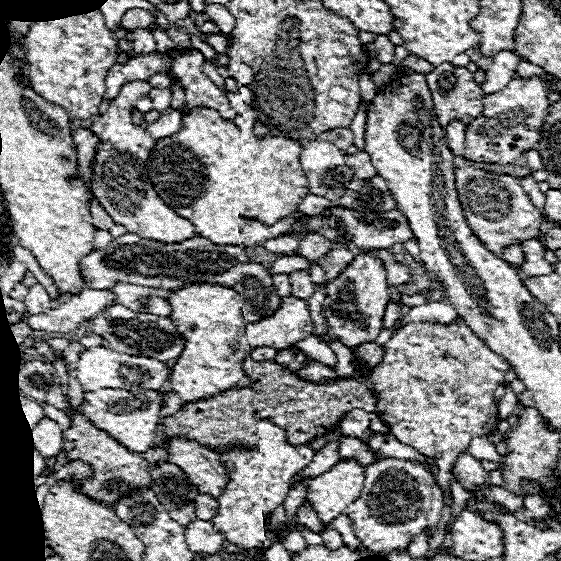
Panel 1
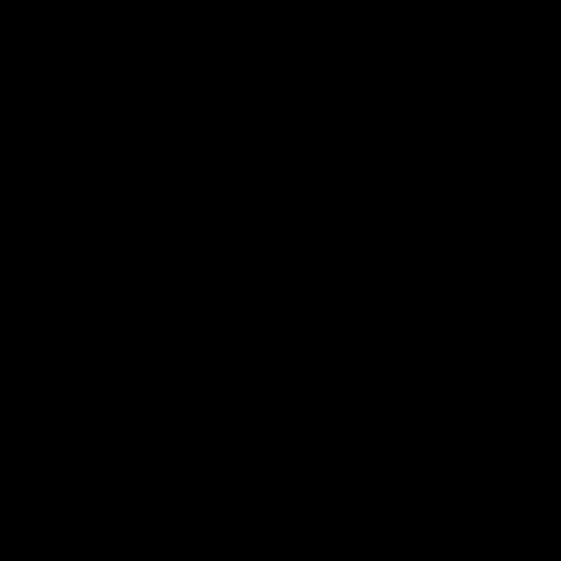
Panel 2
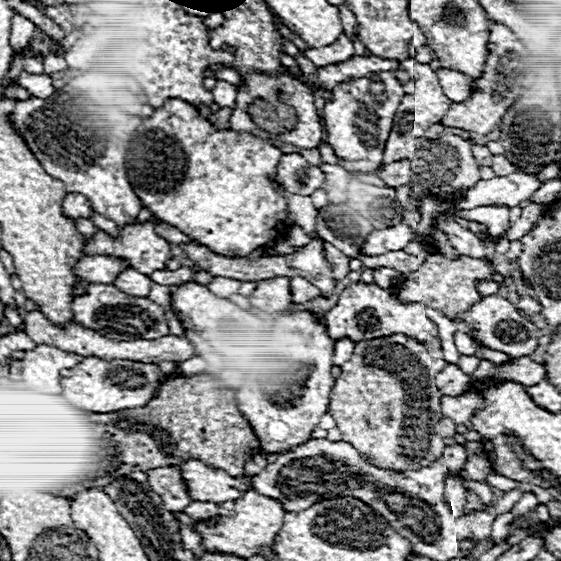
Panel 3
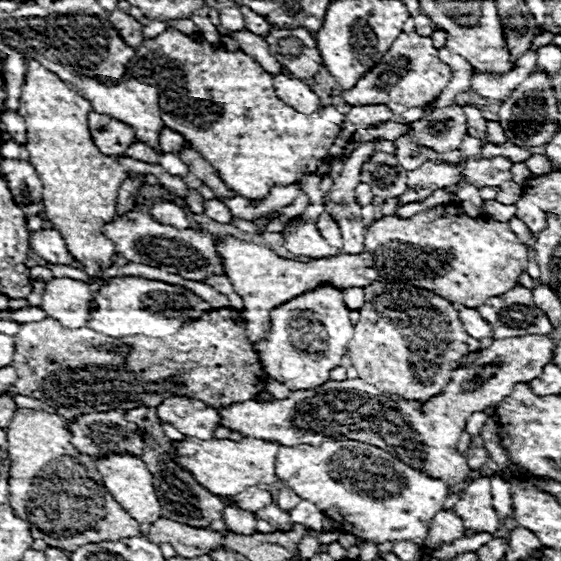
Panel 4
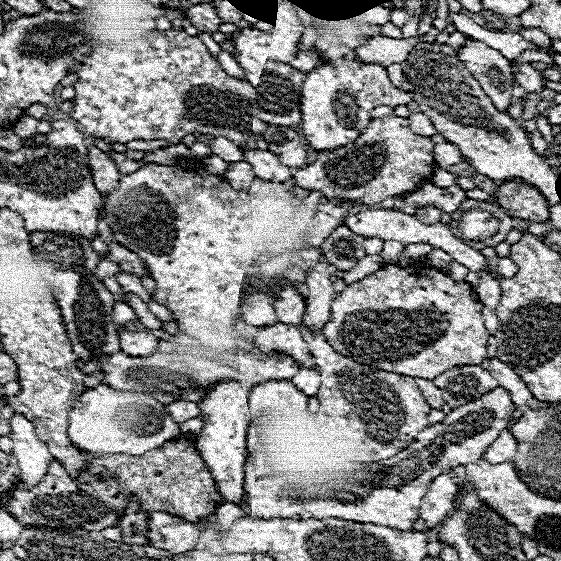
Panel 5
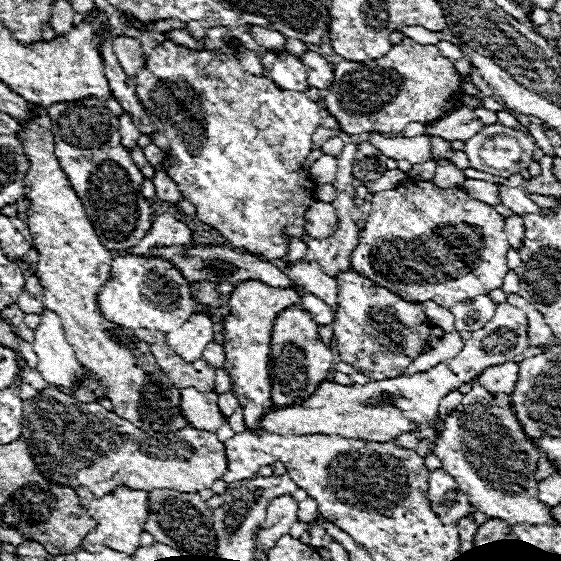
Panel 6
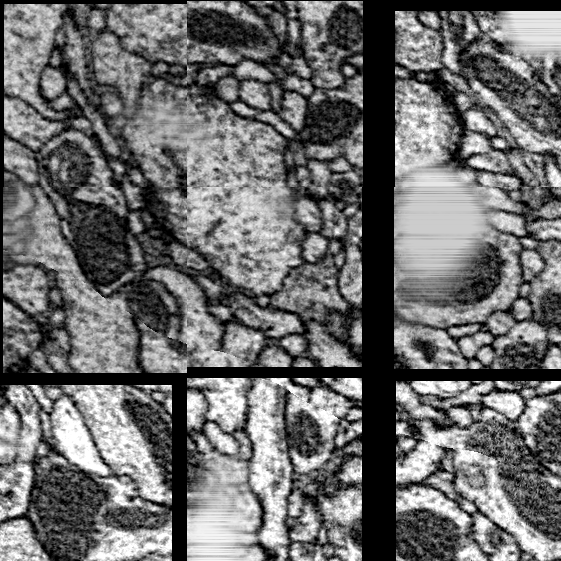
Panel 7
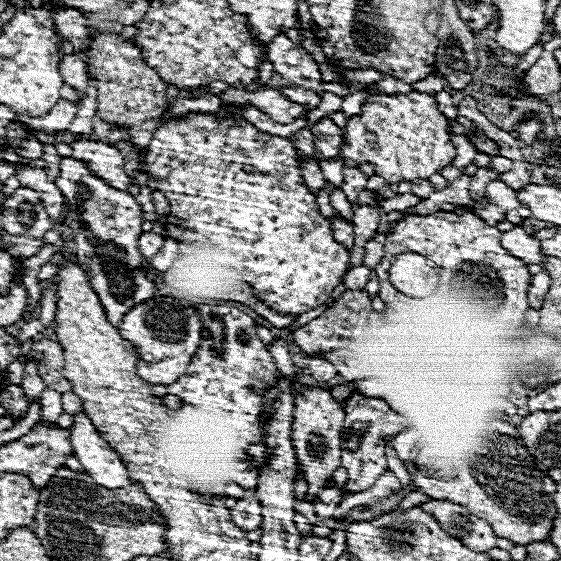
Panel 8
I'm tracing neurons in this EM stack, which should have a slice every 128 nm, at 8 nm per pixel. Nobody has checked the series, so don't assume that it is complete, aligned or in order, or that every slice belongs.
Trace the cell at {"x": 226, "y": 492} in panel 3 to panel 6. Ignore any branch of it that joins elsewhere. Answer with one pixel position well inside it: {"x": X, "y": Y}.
{"x": 380, "y": 411}

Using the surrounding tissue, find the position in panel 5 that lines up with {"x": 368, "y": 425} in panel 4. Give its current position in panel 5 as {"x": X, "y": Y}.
{"x": 332, "y": 500}

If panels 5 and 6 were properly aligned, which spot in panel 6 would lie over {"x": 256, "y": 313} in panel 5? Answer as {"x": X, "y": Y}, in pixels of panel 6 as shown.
{"x": 274, "y": 230}

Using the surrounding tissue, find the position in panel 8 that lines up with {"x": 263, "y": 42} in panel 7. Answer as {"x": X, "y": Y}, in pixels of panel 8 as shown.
{"x": 288, "y": 61}

